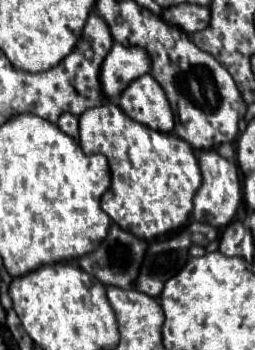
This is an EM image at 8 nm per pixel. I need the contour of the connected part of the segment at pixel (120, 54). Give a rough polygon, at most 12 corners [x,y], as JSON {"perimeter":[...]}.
{"perimeter":[[115,43],[99,75],[105,97],[149,73],[139,47]]}

